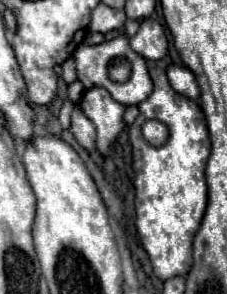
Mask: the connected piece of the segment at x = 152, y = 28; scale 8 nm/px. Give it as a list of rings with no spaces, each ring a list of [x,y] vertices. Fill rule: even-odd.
[[[146,18],[142,20],[140,30],[130,38],[130,46],[146,60],[160,60],[168,50],[168,38],[160,22]]]

